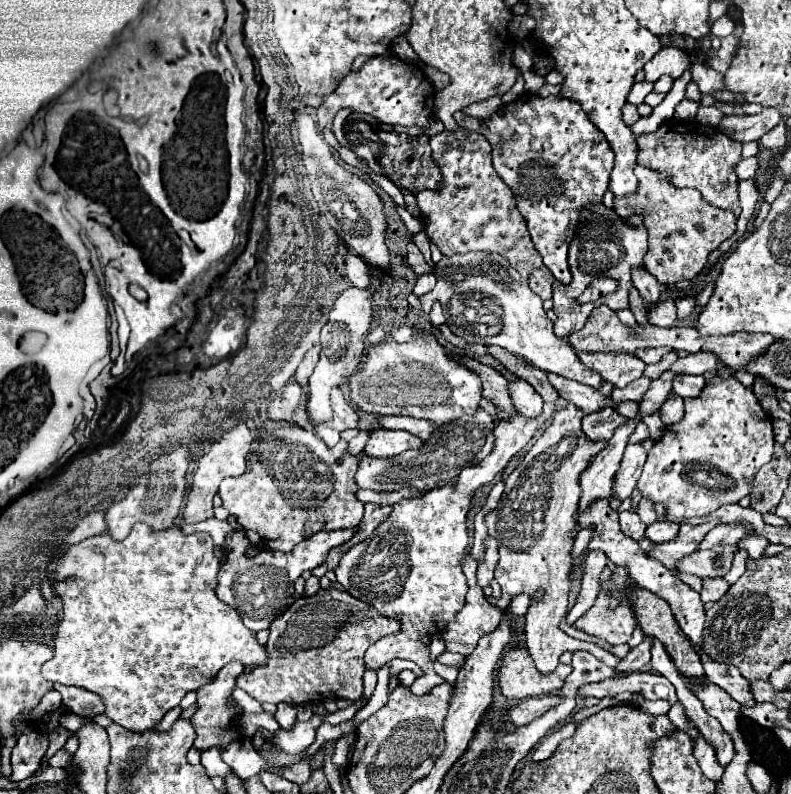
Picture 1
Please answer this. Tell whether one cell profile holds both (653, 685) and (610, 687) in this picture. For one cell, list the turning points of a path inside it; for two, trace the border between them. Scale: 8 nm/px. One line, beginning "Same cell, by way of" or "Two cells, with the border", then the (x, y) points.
Same cell, by way of (648, 678)

